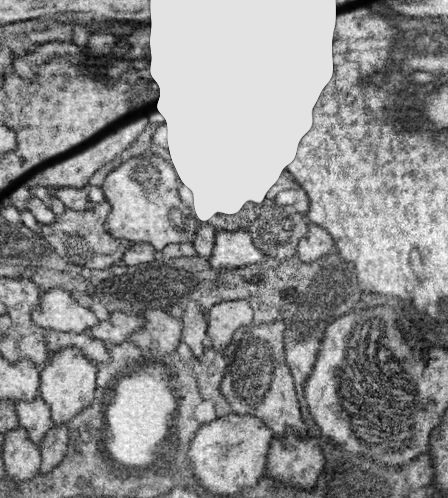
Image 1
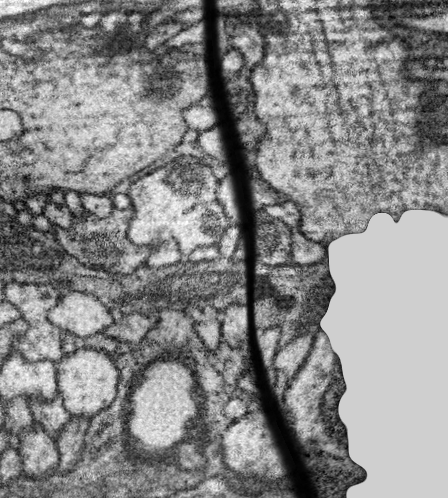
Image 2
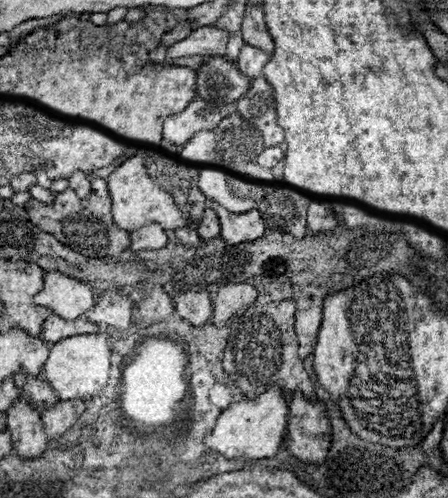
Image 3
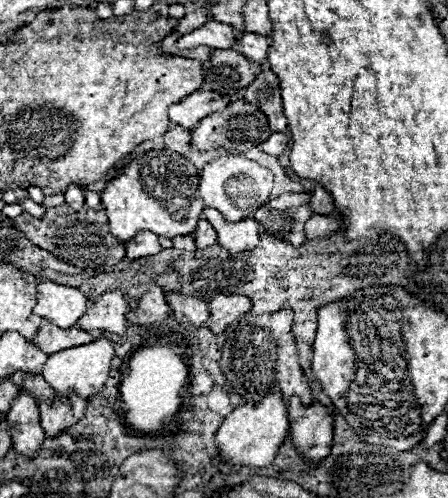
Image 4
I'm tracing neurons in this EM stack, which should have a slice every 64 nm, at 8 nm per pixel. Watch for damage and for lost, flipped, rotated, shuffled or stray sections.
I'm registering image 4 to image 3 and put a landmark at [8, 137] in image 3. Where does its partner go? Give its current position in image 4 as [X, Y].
[4, 153]

